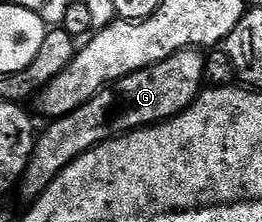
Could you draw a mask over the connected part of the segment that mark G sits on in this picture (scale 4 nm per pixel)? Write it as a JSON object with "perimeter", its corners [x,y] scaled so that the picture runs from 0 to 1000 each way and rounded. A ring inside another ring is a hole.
{"perimeter":[[[706,216],[653,243],[653,261],[622,279],[485,333],[405,396],[378,401],[344,450],[317,459],[317,477],[271,495],[271,514],[191,536],[176,554],[187,563],[176,568],[172,599],[137,617],[126,698],[76,802],[84,892],[99,910],[141,901],[275,721],[347,680],[397,631],[443,631],[531,577],[565,577],[573,559],[618,559],[725,486],[775,410],[779,275],[779,230]]]}

